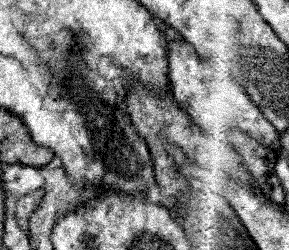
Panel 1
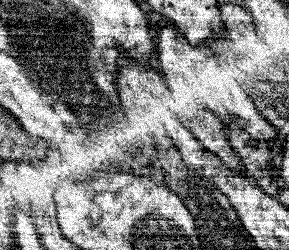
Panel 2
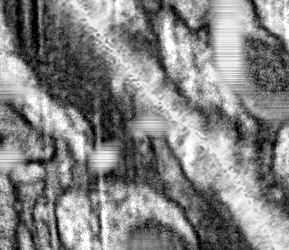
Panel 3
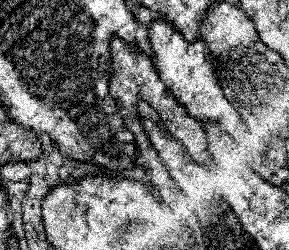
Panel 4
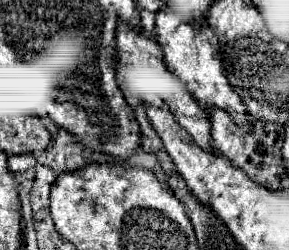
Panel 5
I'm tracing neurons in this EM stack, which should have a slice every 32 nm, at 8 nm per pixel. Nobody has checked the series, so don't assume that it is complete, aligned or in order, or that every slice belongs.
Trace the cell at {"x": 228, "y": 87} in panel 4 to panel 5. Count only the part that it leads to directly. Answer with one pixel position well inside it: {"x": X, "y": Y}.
{"x": 266, "y": 73}

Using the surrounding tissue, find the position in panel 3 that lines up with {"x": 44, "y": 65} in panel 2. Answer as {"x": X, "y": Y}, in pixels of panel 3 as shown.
{"x": 55, "y": 68}

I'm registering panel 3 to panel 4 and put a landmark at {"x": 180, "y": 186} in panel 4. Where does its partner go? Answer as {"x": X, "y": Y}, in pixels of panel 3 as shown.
{"x": 191, "y": 181}

